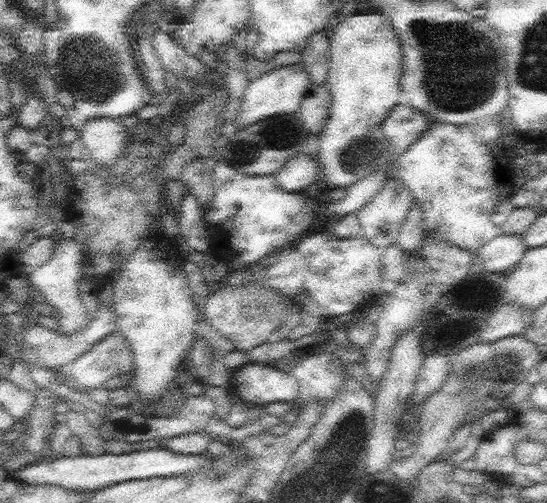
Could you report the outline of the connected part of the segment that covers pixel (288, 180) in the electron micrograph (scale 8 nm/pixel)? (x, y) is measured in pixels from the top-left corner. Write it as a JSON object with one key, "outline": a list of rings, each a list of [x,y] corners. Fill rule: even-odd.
{"outline":[[[299,152],[285,166],[281,166],[279,172],[271,176],[275,176],[277,186],[281,186],[285,192],[301,192],[309,188],[315,180],[319,180],[319,162],[315,156],[309,158]]]}

